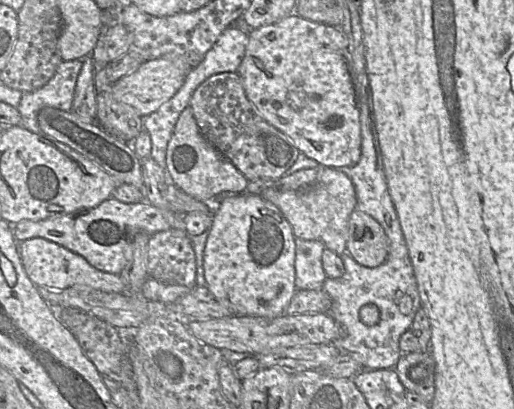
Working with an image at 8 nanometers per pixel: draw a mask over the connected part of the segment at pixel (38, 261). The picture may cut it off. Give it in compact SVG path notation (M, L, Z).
M43 238L19 241L18 253L26 274L37 287L62 290L74 285L87 285L108 293L123 293L126 291L126 285L121 275L98 270L82 256L52 241Z

